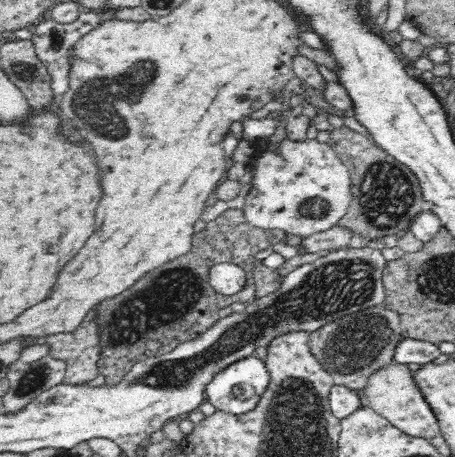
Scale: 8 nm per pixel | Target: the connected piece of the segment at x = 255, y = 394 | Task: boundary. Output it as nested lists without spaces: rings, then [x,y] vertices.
[[[252,356],[233,362],[215,374],[214,378],[205,386],[205,399],[218,411],[239,417],[251,413],[259,405],[260,399],[270,385],[271,374],[265,361],[258,356]]]

